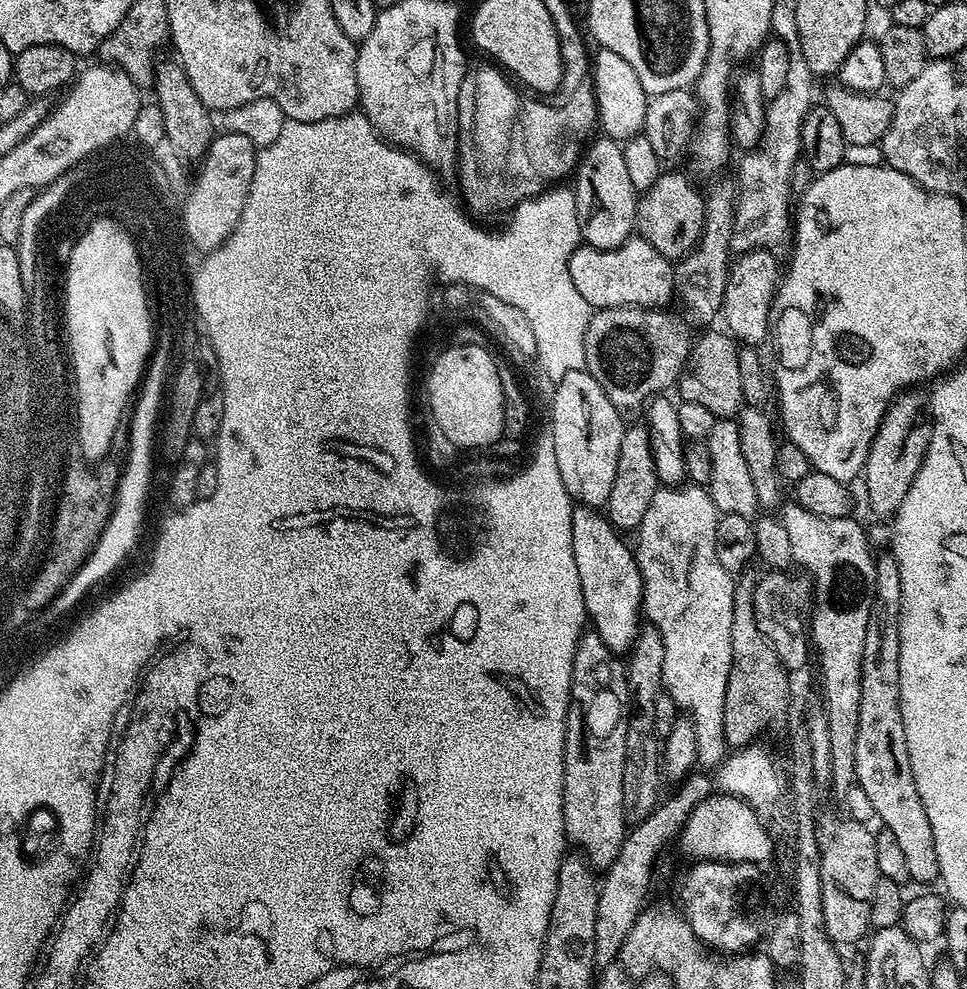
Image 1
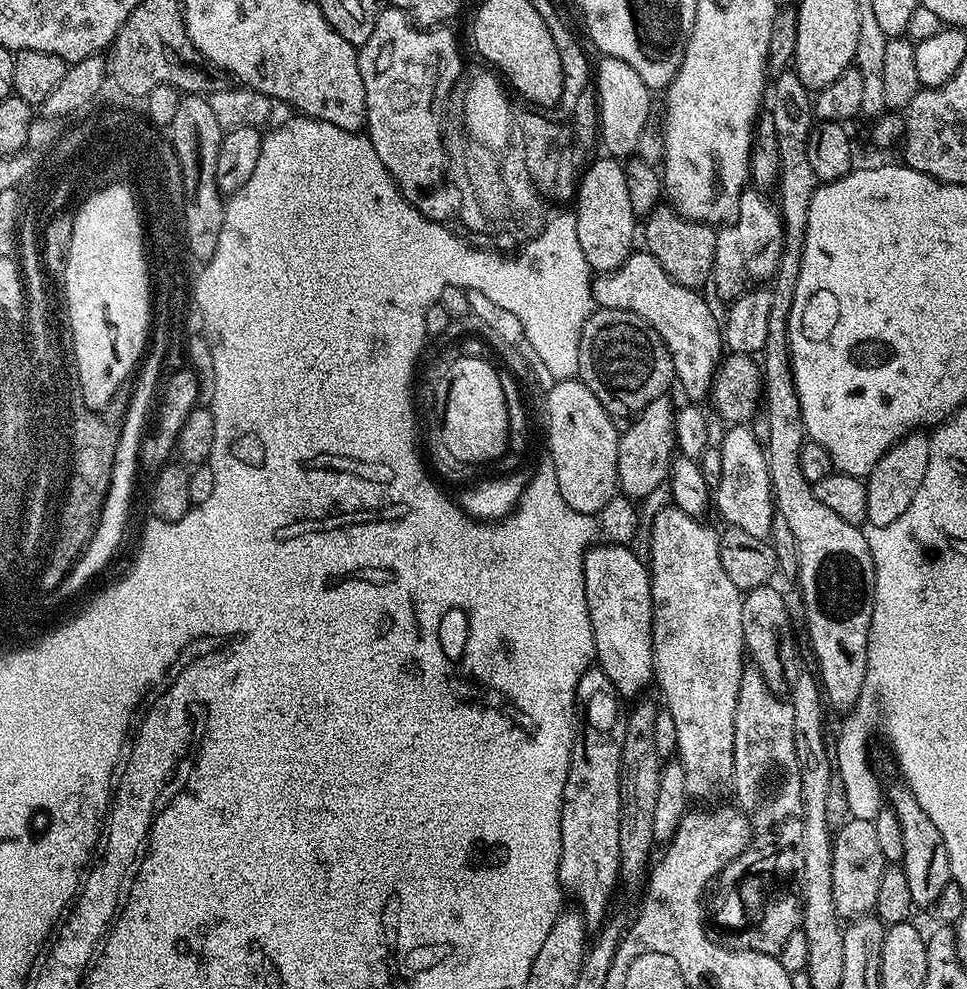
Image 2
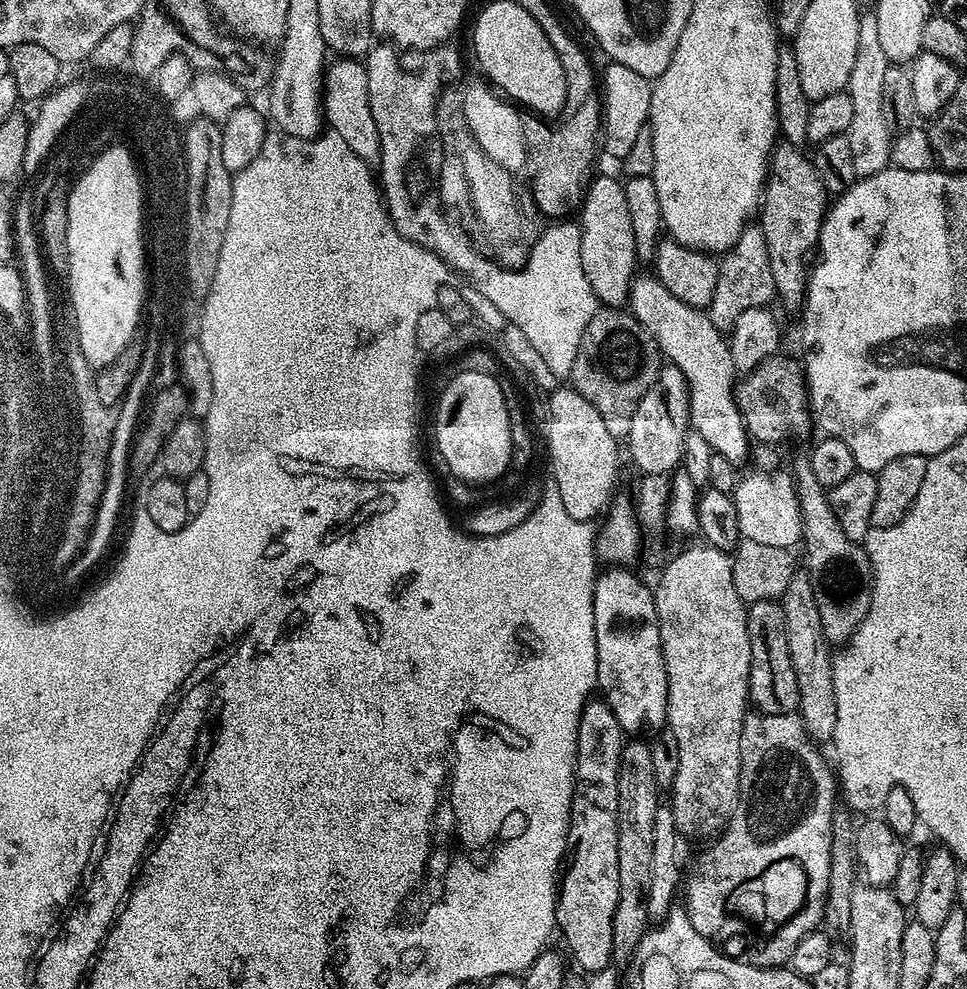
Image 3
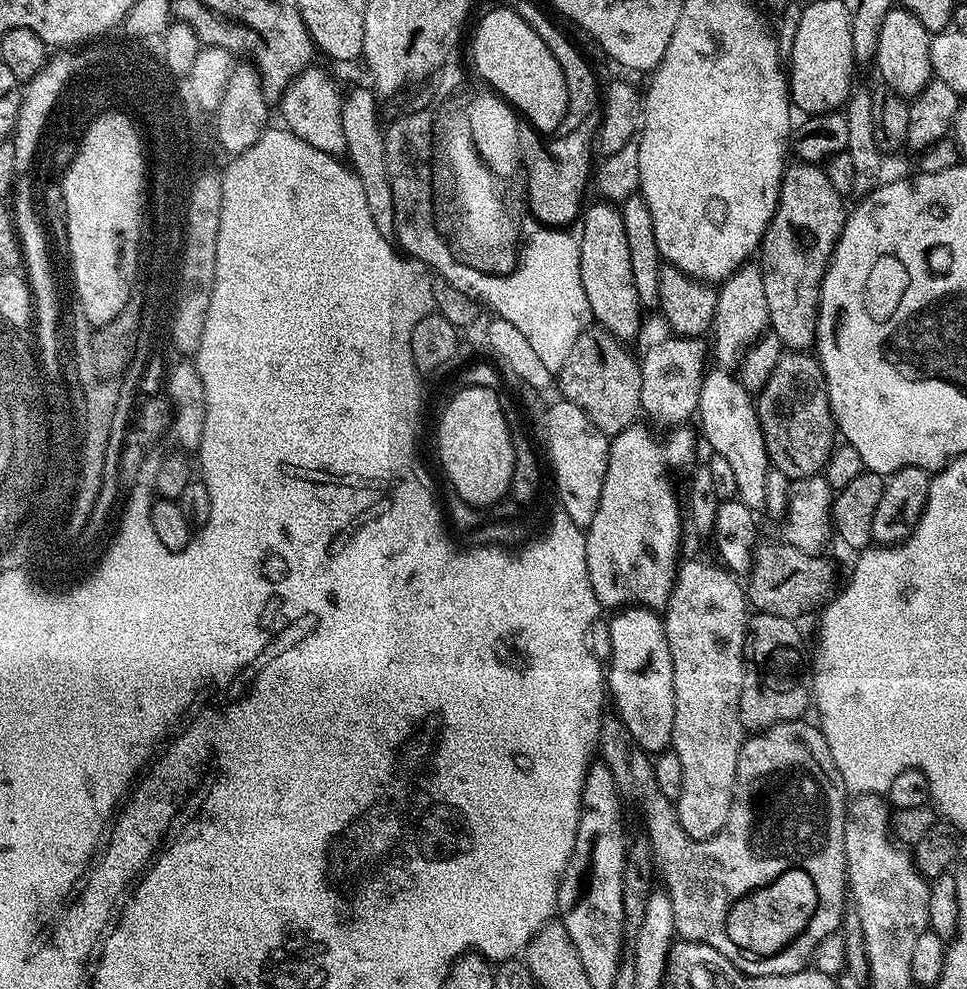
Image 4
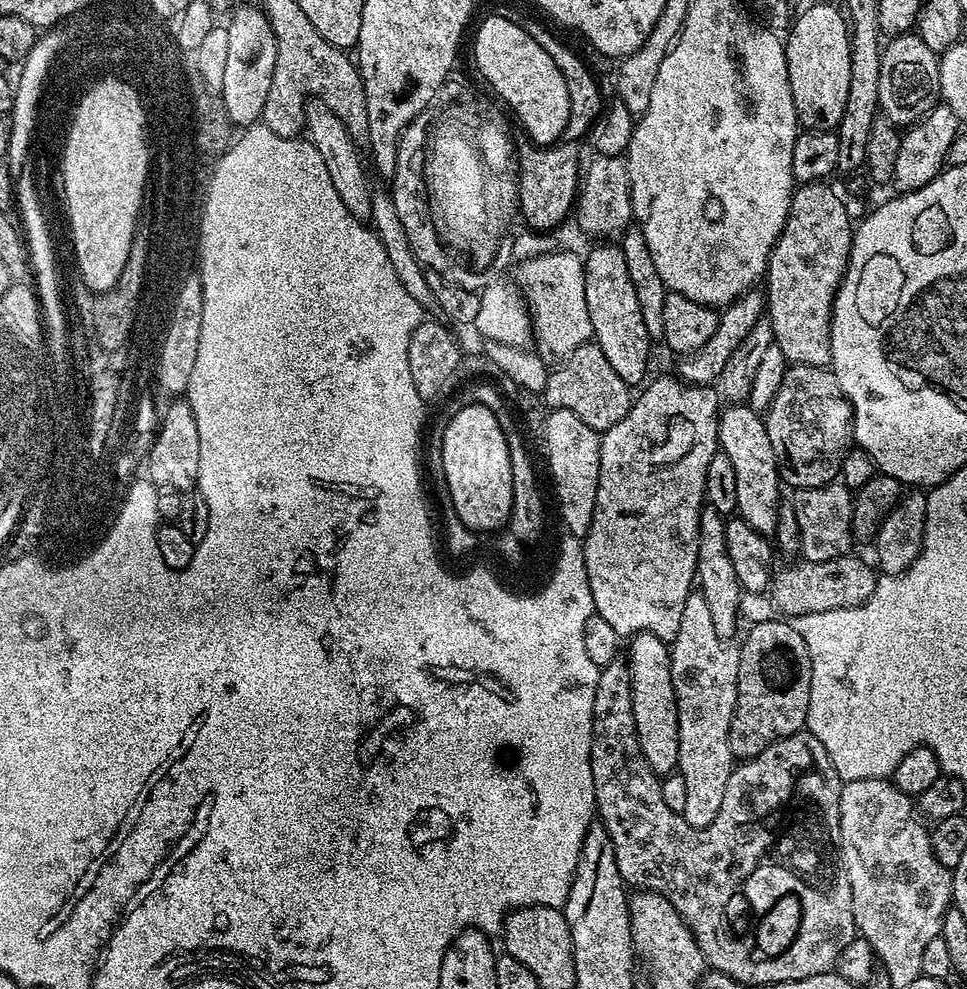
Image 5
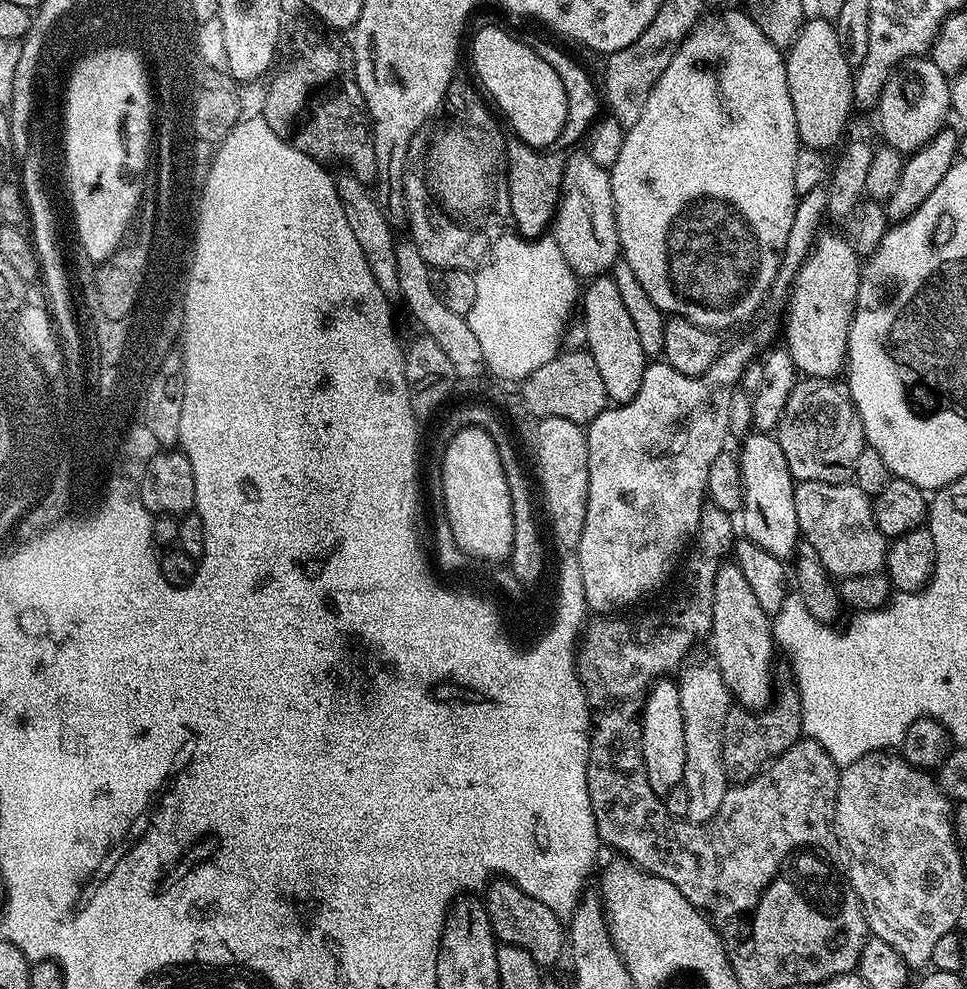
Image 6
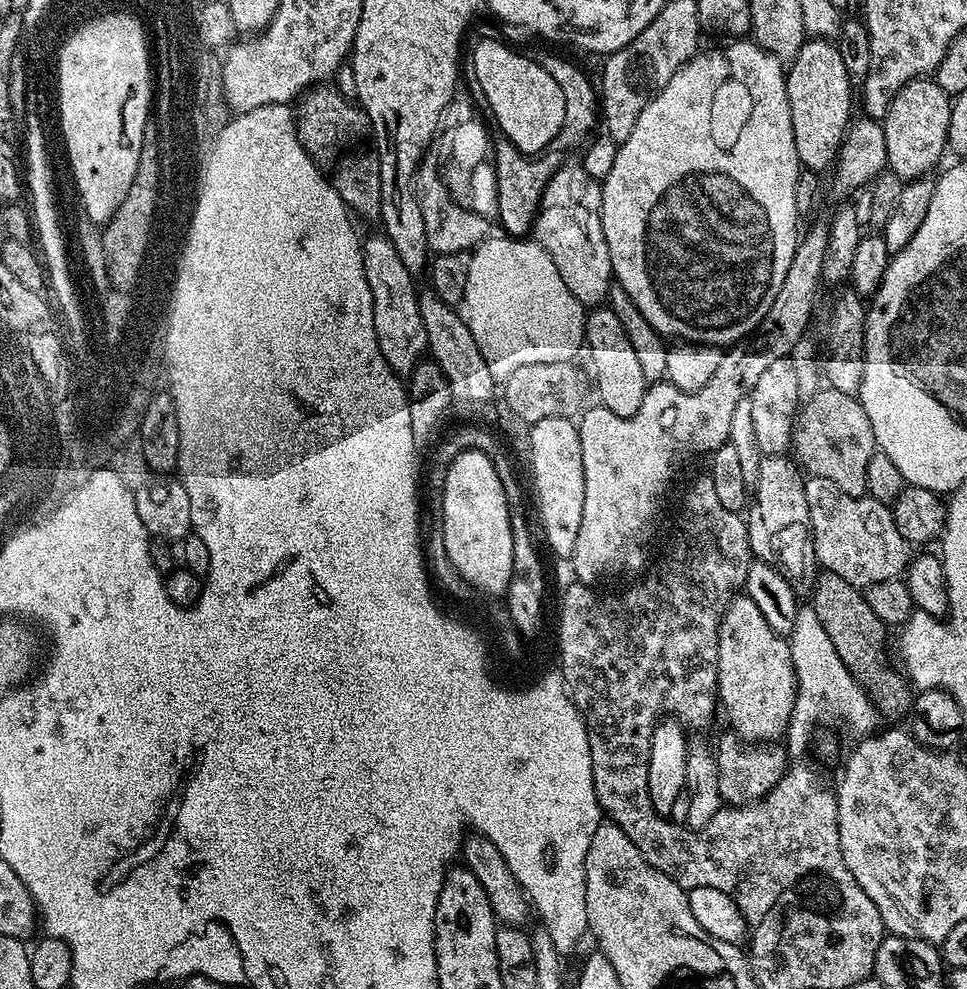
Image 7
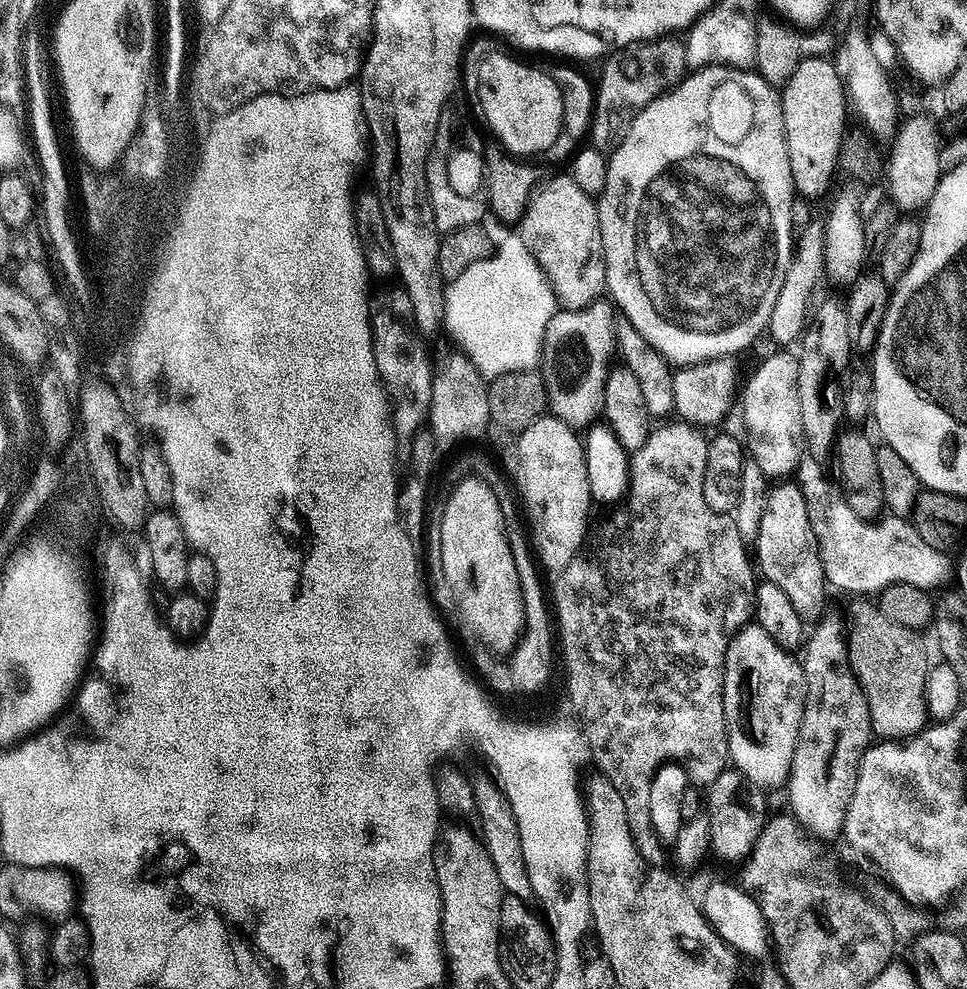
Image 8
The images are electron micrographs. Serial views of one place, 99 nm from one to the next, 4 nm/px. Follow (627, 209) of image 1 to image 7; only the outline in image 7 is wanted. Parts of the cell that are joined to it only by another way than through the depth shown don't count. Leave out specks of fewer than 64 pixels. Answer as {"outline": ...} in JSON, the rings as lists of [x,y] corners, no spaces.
{"outline":[[[596,306],[587,313],[586,344],[592,347],[591,375],[594,377],[595,395],[596,392],[600,395],[599,403],[622,418],[638,414],[638,406],[642,406],[650,381],[642,374],[642,366],[634,355],[634,346],[630,346],[630,338],[626,330],[622,330],[622,322],[618,322],[612,308]]]}

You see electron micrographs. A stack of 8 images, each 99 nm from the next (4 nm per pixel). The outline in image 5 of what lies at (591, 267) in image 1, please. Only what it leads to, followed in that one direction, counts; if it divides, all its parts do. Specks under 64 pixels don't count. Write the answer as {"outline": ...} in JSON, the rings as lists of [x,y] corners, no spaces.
{"outline":[[[747,403],[733,404],[720,413],[720,451],[730,458],[738,481],[736,512],[763,536],[771,537],[778,526],[778,506],[782,499],[782,481],[774,458],[774,446],[770,446],[770,434],[766,434],[764,417]]]}

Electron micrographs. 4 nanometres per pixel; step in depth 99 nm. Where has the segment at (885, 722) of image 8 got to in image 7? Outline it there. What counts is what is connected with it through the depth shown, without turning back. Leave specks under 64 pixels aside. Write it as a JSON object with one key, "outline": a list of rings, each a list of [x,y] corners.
{"outline":[[[824,570],[816,577],[816,583],[812,586],[810,607],[818,618],[822,630],[834,642],[834,650],[838,650],[838,658],[850,670],[850,674],[863,688],[872,705],[876,707],[881,717],[889,716],[889,721],[896,722],[899,718],[907,717],[914,699],[913,689],[906,679],[903,671],[894,669],[888,665],[888,652],[884,649],[884,643],[888,640],[889,629],[866,606],[866,598],[861,589],[855,588],[850,582],[838,578],[837,574]]]}

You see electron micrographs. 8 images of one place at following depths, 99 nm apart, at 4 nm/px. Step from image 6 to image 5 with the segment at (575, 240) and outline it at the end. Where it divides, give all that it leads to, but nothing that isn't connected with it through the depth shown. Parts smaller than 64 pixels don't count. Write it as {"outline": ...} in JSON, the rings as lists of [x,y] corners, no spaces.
{"outline":[[[598,151],[582,164],[580,187],[574,205],[574,220],[592,236],[601,241],[612,242],[624,235],[633,223],[632,199],[630,198],[630,176],[628,162],[624,156],[611,156]]]}

